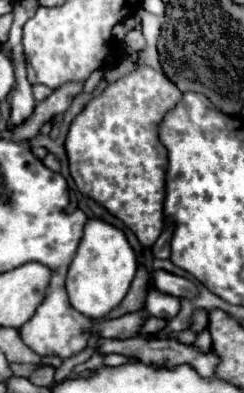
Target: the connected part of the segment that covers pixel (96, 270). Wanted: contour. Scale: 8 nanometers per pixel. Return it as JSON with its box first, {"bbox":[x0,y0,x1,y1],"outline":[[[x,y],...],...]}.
{"bbox":[66,218,136,318],"outline":[[[90,218],[84,224],[84,234],[78,252],[66,274],[66,290],[70,304],[88,318],[102,318],[122,302],[136,274],[136,268],[136,254],[128,244],[126,234],[106,220]]]}

